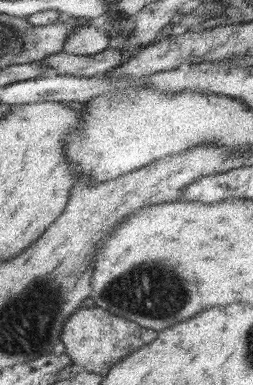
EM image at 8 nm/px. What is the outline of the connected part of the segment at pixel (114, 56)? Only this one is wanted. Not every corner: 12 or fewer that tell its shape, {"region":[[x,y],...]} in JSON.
{"region":[[115,44],[91,56],[62,50],[37,62],[49,75],[94,77],[127,59]]}

